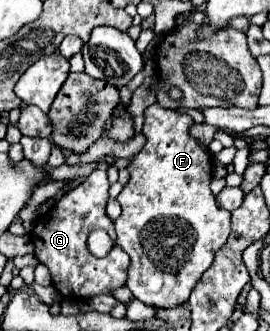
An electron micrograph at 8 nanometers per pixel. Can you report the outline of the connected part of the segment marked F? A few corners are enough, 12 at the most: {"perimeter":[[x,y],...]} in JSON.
{"perimeter":[[152,104],[118,194],[128,288],[176,308],[230,234],[194,118]]}

